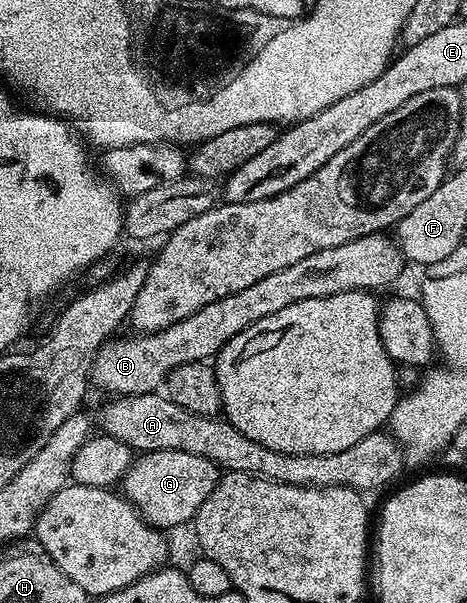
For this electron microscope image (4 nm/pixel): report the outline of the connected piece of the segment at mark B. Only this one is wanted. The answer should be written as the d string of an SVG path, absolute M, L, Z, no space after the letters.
M385 232L369 233L360 239L340 243L340 247L316 251L316 255L308 255L308 259L292 263L292 267L284 267L284 271L267 275L260 279L260 283L252 283L252 287L244 287L244 291L236 295L228 295L224 299L216 299L216 303L208 303L208 307L200 307L200 311L188 315L188 319L180 323L172 323L172 327L167 329L130 337L118 335L105 341L94 360L93 384L107 389L110 395L120 397L152 393L176 367L217 358L218 352L232 338L240 335L240 331L283 307L300 303L300 299L316 299L357 289L379 291L385 285L392 284L401 275L404 266L397 240L386 236L390 235Z

